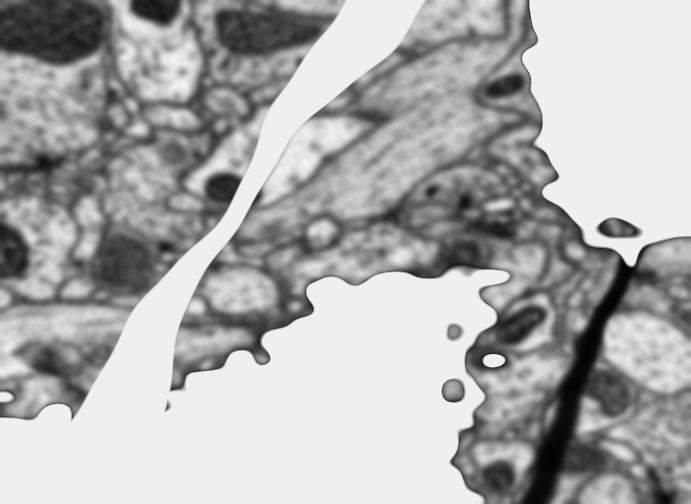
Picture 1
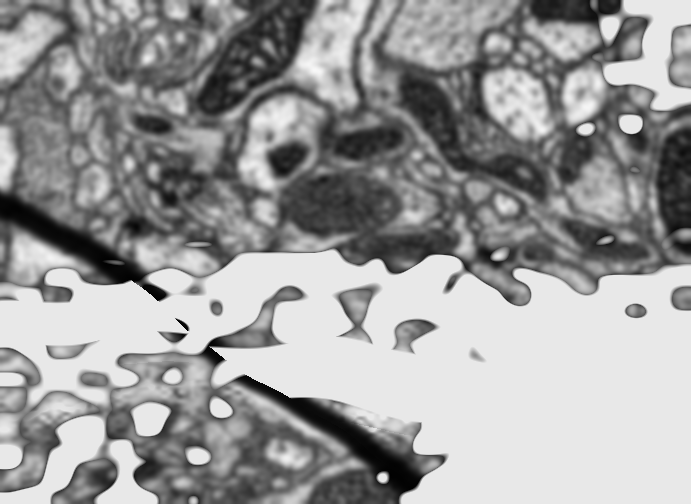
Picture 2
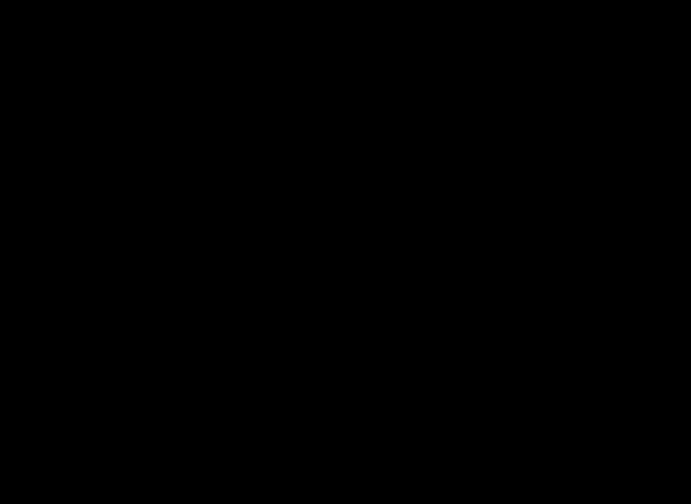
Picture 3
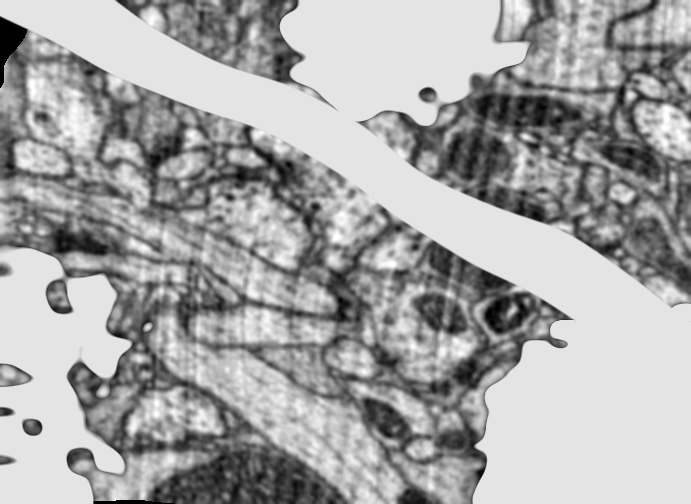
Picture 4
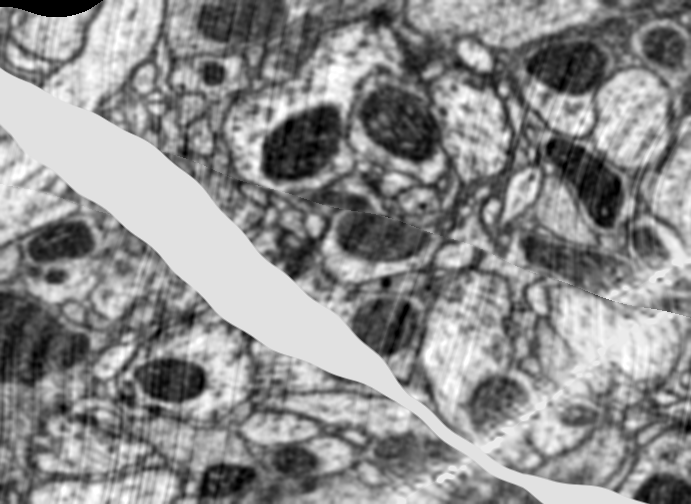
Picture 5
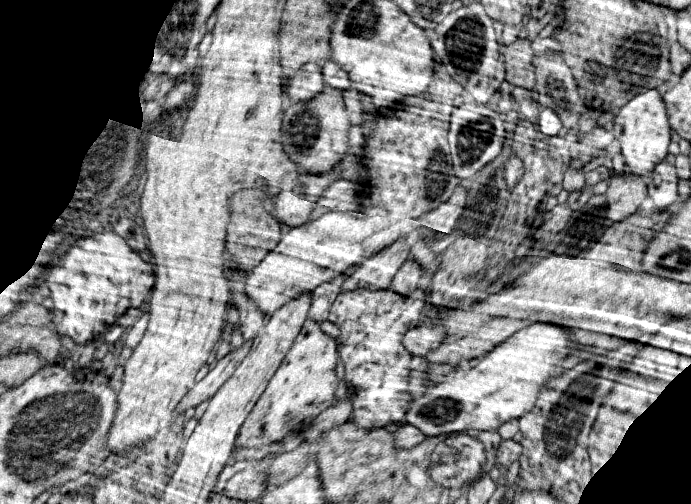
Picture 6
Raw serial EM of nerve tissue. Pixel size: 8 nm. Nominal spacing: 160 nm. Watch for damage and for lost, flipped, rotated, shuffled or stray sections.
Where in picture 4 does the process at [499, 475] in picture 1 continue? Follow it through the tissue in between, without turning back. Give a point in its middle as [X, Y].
[392, 415]

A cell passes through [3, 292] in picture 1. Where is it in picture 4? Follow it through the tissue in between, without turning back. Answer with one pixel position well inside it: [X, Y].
[37, 159]

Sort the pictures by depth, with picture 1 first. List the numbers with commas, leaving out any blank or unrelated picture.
1, 6, 4, 2, 5

